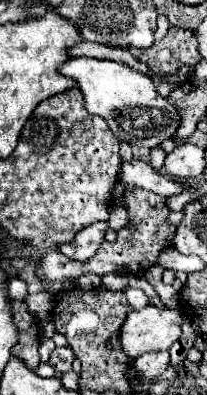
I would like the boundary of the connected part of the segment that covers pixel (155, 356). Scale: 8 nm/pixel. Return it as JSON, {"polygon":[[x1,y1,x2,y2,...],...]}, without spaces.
{"polygon":[[146,352,140,358,136,358,136,370,144,378,156,378,162,376,170,366,170,354,168,352]]}

